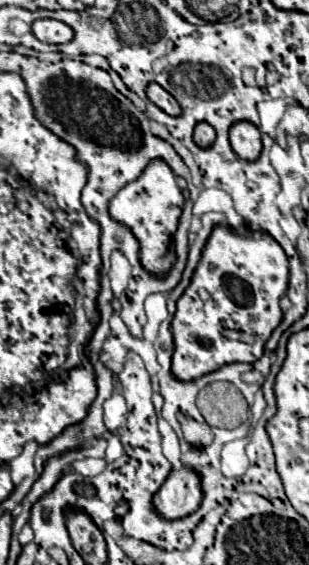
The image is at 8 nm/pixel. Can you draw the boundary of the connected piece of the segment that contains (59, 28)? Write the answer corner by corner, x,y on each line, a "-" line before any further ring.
39,19
31,29
35,37
45,43
69,43
73,39
73,29
55,19

